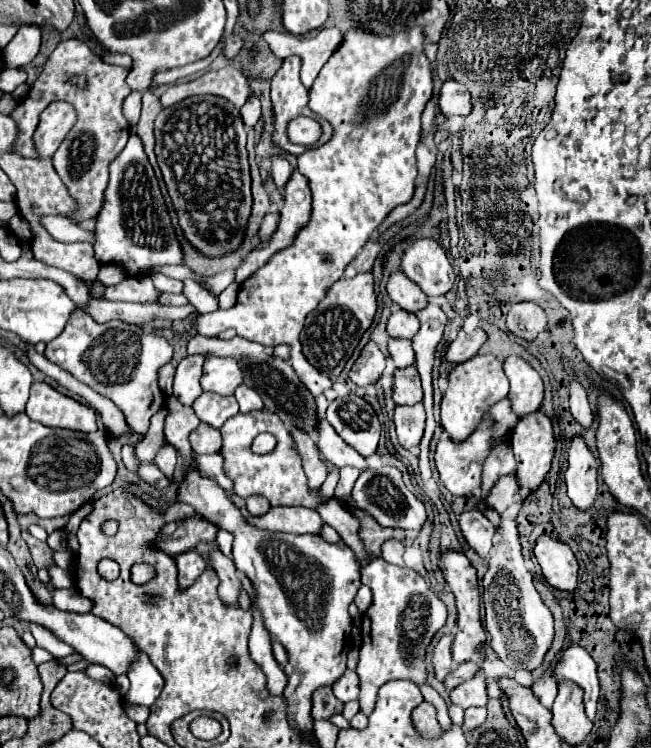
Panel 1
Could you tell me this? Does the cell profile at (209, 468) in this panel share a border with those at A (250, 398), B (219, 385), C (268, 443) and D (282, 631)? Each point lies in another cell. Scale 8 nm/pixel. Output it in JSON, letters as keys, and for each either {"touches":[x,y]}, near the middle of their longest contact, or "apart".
{"A":"apart","B":"apart","C":"apart","D":{"touches":[211,480]}}

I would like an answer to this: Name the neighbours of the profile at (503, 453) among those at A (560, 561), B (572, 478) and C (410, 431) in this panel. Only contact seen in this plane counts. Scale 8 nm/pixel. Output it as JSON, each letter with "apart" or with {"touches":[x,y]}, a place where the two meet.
{"A":"apart","B":"apart","C":"apart"}

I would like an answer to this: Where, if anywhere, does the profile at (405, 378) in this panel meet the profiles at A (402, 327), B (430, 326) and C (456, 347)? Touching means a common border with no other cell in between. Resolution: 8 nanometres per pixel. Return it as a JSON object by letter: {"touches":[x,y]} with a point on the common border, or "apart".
{"A":"apart","B":{"touches":[418,375]},"C":"apart"}

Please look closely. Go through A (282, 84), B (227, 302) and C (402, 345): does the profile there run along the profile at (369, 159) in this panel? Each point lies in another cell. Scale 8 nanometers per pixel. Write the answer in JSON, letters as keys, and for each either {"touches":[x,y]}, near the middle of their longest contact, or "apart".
{"A":{"touches":[308,102]},"B":{"touches":[235,300]},"C":"apart"}

